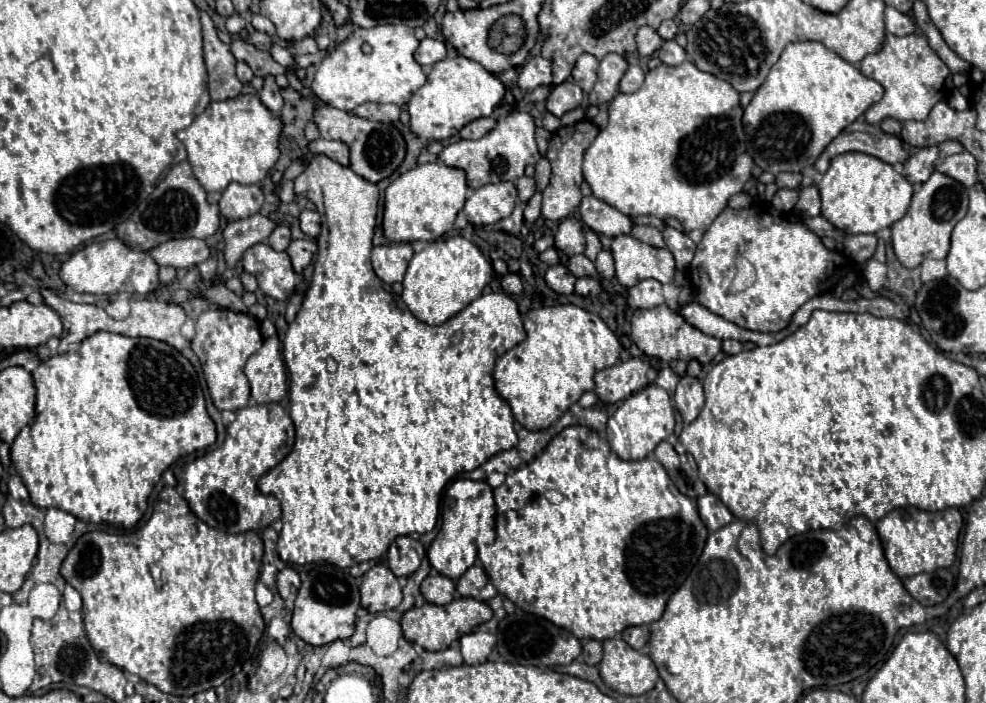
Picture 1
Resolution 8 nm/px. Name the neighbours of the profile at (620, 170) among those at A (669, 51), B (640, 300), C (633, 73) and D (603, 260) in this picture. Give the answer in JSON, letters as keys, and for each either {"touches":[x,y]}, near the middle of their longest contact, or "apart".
{"A":{"touches":[676,66]},"B":"apart","C":{"touches":[636,89]},"D":"apart"}

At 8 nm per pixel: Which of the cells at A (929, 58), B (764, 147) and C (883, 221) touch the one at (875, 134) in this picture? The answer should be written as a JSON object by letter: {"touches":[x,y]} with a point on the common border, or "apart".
{"A":{"touches":[869,122]},"B":{"touches":[834,138]},"C":{"touches":[859,152]}}

